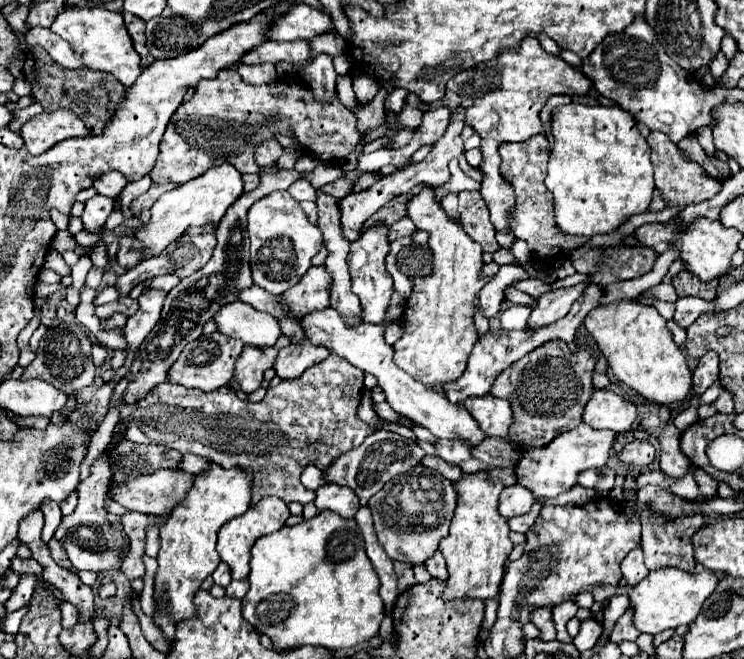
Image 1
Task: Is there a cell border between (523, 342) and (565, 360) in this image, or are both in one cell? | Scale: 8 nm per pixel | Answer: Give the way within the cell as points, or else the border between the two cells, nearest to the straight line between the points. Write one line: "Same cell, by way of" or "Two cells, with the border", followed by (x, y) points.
Two cells, with the border (490, 393), (496, 377), (504, 369), (509, 368), (511, 364), (524, 358), (532, 349), (543, 345), (545, 342), (555, 340), (564, 340), (570, 345)

